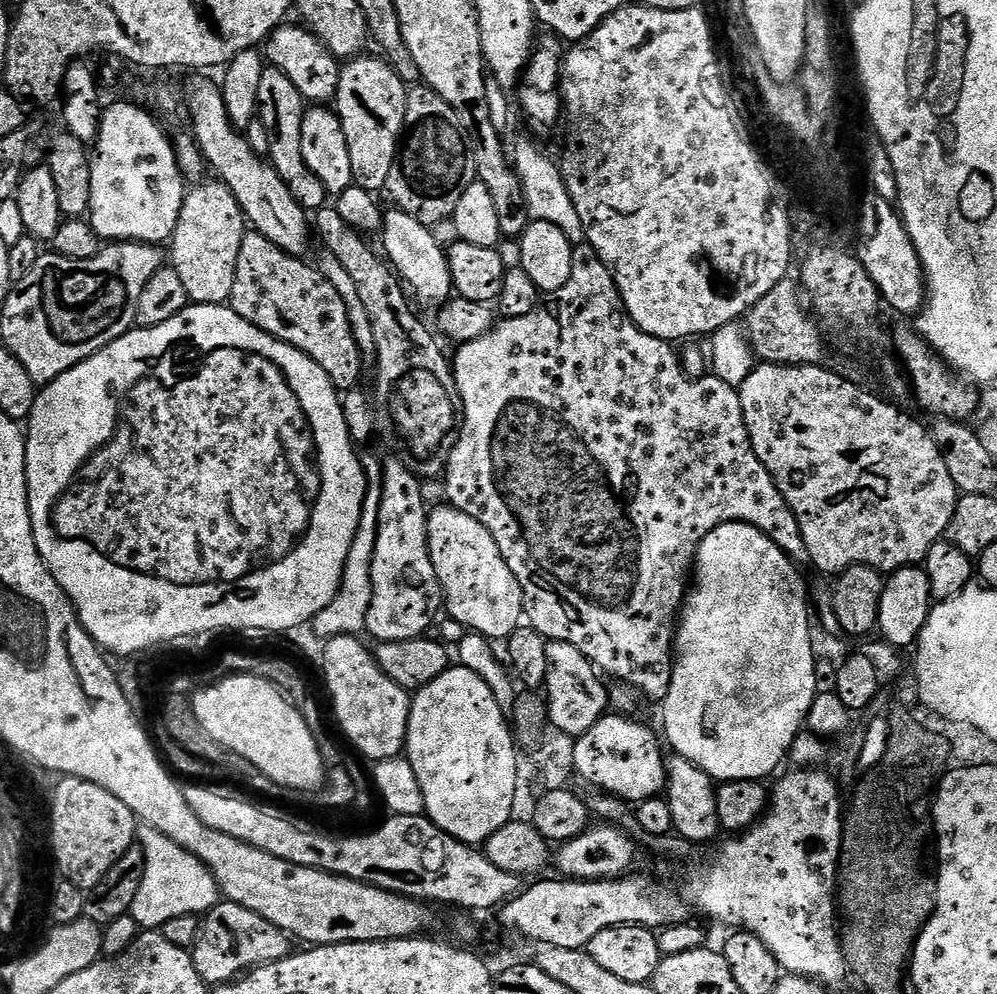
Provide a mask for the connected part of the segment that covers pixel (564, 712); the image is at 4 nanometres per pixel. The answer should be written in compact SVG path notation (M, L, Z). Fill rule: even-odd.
M553 640L546 646L546 678L543 691L548 691L548 719L551 727L560 732L565 732L569 738L586 734L594 722L598 722L610 708L610 692L602 679L596 665L592 664L570 642Z

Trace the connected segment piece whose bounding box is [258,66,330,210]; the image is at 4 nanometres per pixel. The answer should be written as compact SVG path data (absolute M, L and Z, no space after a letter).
M265 67L258 85L258 118L262 126L266 126L266 138L270 138L270 150L267 159L272 169L286 182L290 194L305 210L325 207L330 193L322 182L306 166L306 158L302 158L302 118L306 111L306 101L298 88L290 82L290 78L278 68Z

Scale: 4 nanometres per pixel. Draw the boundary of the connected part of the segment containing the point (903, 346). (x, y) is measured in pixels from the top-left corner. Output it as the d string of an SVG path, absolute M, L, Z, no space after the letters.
M915 327L897 330L896 352L904 363L902 368L910 381L911 395L916 395L917 402L929 412L929 417L962 421L975 417L976 409L980 407L981 393L965 377L949 368L948 363L920 337Z

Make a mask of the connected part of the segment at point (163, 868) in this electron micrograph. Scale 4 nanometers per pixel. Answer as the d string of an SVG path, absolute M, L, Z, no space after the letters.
M144 826L138 832L139 847L144 850L146 870L142 874L142 886L130 915L144 930L159 930L170 918L182 914L200 916L209 912L221 899L222 893L212 876L212 871L185 848L179 848L170 838L158 830Z

